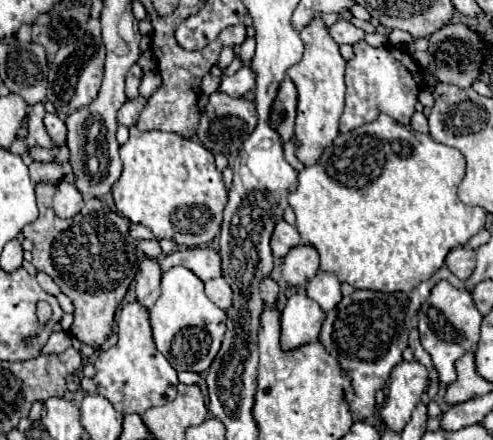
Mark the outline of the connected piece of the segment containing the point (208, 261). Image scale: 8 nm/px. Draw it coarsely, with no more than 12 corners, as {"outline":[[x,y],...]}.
{"outline":[[197,246],[167,254],[161,270],[179,264],[203,282],[221,276],[221,256]]}

